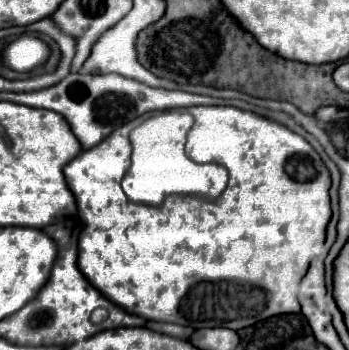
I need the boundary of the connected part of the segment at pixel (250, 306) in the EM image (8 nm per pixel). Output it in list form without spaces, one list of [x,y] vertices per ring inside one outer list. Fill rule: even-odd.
[[[189,107],[185,111],[195,117],[195,123],[189,113],[181,111],[161,111],[137,127],[135,121],[129,121],[65,165],[67,185],[85,223],[79,237],[77,267],[103,297],[127,313],[151,321],[239,331],[267,317],[299,311],[299,281],[323,245],[325,227],[331,219],[327,167],[301,135],[255,113],[237,107]],[[127,137],[133,145],[133,157],[125,155]],[[121,169],[129,169],[123,183]]]

